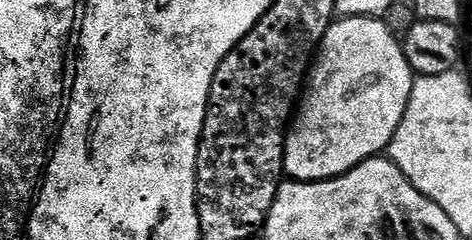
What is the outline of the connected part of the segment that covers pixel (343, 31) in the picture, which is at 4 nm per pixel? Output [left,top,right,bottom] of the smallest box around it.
[283,16,416,180]

